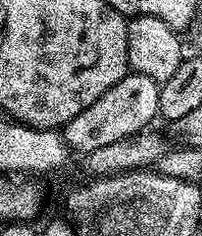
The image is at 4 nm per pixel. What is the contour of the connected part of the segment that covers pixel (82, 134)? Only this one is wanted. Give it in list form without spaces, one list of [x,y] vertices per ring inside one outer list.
[[[129,71],[122,77],[98,102],[90,102],[82,114],[74,114],[70,122],[62,125],[62,135],[69,145],[72,144],[81,154],[98,150],[98,146],[106,146],[109,142],[118,142],[118,138],[129,136],[135,132],[145,131],[152,119],[160,116],[158,98],[160,97],[160,84],[146,74]]]

